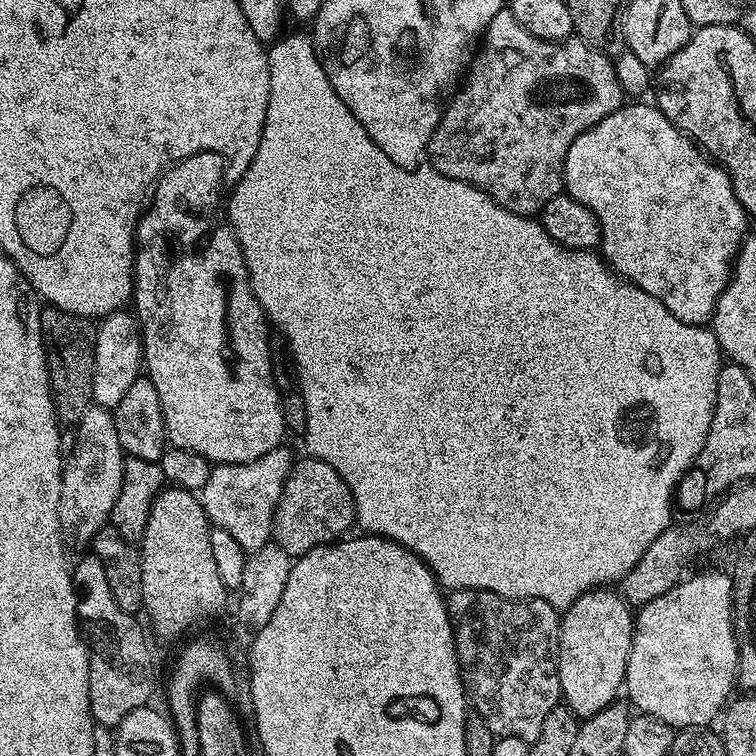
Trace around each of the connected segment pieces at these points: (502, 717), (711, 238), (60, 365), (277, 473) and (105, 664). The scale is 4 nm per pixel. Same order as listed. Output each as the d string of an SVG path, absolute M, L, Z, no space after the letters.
M457 588L449 591L446 596L446 603L448 616L452 619L452 633L456 643L458 662L460 663L460 676L464 680L464 691L471 707L472 704L476 707L473 708L475 715L483 718L486 726L490 726L490 730L497 738L502 736L506 738L522 738L527 744L533 744L538 738L538 734L542 734L542 724L546 722L546 718L550 715L550 710L554 710L554 706L561 703L562 700L560 679L558 678L558 642L560 641L561 613L541 600L507 600L504 596L499 596L486 590L478 590L477 588Z
M644 102L625 103L618 110L614 110L614 114L602 118L602 122L598 122L590 130L578 134L578 138L574 138L574 142L570 142L570 150L566 154L566 162L564 163L563 191L567 195L573 196L578 202L582 202L582 206L589 208L598 218L600 223L598 248L611 271L618 276L623 276L631 284L637 284L642 290L646 290L646 294L658 298L658 302L662 302L662 306L666 306L666 310L670 310L670 314L674 314L674 318L687 324L704 326L711 321L718 298L724 287L728 285L728 277L732 274L736 252L749 231L750 217L744 211L742 202L738 202L727 172L715 160L705 155L702 149L681 128L674 127L670 118L666 118L666 114L662 114L655 103L640 103Z
M45 307L40 314L44 335L44 356L48 359L48 383L57 421L76 426L94 401L94 346L97 325L87 316L70 314L61 308Z
M281 446L270 450L270 454L254 462L217 464L210 478L206 478L206 486L198 489L200 504L206 510L209 525L226 530L244 553L256 552L272 540L276 504L280 501L294 463L294 456L286 448Z
M85 554L77 564L75 561L71 565L71 569L72 585L76 587L76 618L88 651L92 719L96 724L115 729L130 710L138 710L151 701L148 699L156 688L152 652L137 617L114 602L110 582L106 582L106 570L102 570L102 561Z

